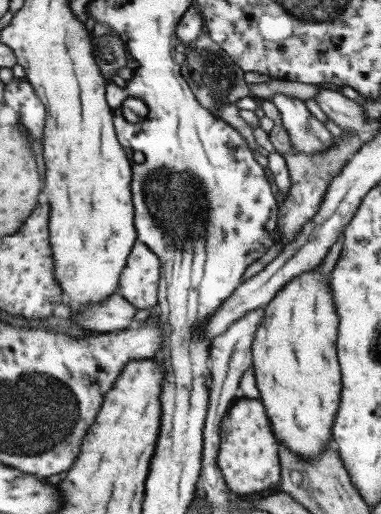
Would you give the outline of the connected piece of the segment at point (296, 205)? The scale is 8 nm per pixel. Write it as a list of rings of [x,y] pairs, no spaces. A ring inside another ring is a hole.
[[[342,131],[340,137],[334,137],[334,145],[329,149],[325,149],[324,153],[296,153],[283,157],[288,169],[290,188],[283,204],[277,208],[279,215],[277,225],[281,227],[280,243],[285,245],[290,242],[293,236],[296,236],[297,231],[302,228],[302,225],[317,211],[331,178],[337,175],[343,164],[346,164],[359,151],[359,146],[361,145],[363,143],[360,142],[360,139],[354,133]]]

